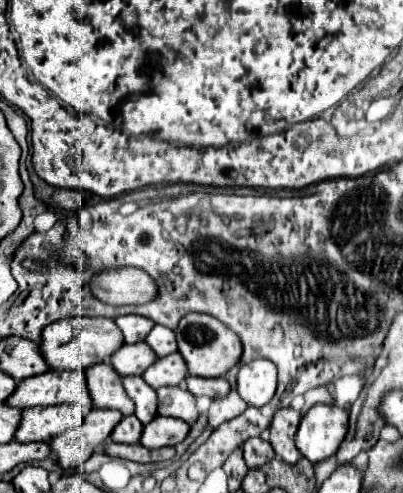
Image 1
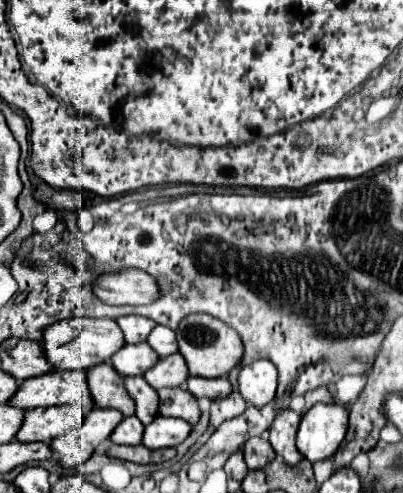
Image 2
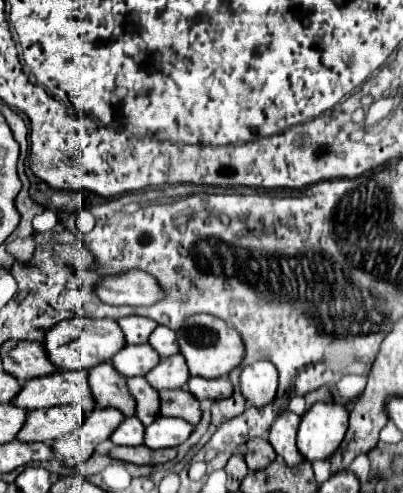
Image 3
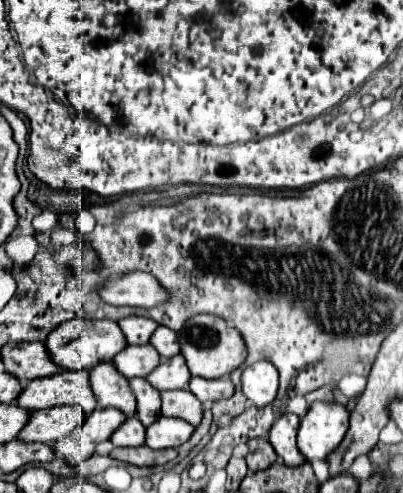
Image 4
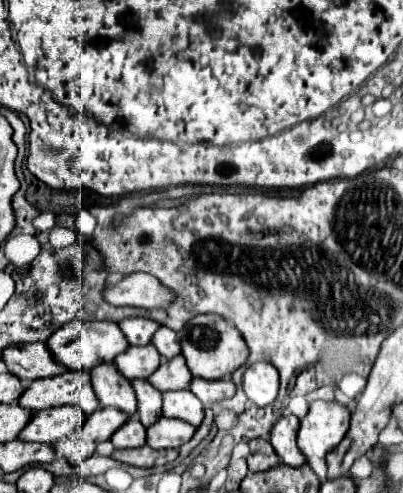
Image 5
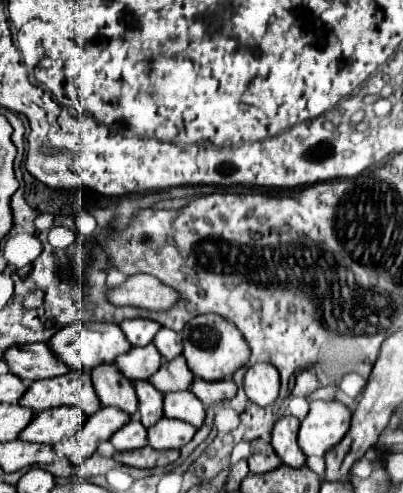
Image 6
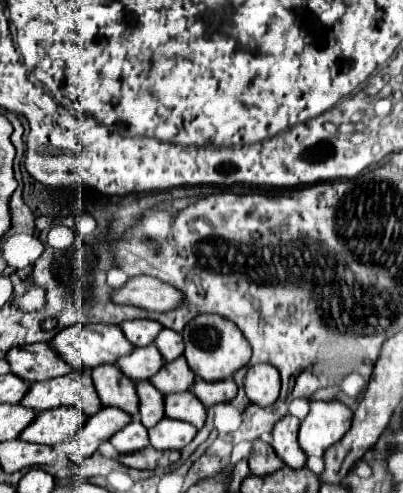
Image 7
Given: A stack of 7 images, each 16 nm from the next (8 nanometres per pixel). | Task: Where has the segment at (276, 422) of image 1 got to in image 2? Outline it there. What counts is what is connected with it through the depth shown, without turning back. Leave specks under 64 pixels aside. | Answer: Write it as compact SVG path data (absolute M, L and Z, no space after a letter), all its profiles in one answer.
M280 410L270 428L270 444L278 456L284 458L286 464L298 464L302 454L298 452L294 438L300 424L300 414L292 410Z

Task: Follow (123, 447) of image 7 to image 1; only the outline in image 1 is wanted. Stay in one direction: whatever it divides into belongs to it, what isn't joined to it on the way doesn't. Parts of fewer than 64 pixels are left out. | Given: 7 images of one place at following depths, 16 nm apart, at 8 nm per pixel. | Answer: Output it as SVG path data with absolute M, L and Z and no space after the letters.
M124 416L122 422L116 426L116 430L112 432L110 440L116 444L140 444L142 428L144 426L136 416Z

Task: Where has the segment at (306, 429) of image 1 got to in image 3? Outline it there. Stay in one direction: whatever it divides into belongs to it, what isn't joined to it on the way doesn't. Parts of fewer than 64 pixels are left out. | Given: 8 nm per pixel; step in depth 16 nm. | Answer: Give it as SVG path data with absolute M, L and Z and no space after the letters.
M316 402L304 414L298 428L298 450L306 460L328 458L348 430L348 410L336 402Z

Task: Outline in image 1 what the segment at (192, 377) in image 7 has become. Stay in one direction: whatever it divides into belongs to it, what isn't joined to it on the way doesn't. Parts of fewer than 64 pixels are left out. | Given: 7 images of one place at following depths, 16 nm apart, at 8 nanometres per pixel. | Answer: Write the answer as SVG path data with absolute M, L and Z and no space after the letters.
M174 352L170 356L158 358L156 364L152 364L152 368L148 368L148 372L144 372L142 378L154 390L158 390L158 388L164 388L164 386L180 386L180 384L184 384L186 374L188 374L188 368L186 368L184 358L178 352Z

